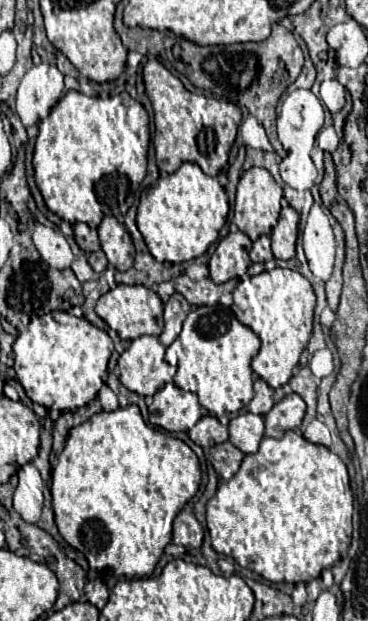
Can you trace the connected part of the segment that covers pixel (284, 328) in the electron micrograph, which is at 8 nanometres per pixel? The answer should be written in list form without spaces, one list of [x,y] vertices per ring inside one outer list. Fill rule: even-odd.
[[[276,267],[254,277],[242,277],[234,287],[232,311],[240,323],[250,327],[262,341],[260,353],[254,357],[251,367],[255,374],[272,388],[288,383],[292,369],[298,365],[300,353],[308,345],[312,335],[312,317],[316,295],[304,275],[292,269]],[[288,377],[288,379],[286,379]]]

